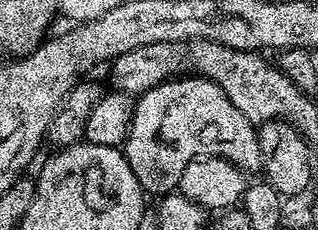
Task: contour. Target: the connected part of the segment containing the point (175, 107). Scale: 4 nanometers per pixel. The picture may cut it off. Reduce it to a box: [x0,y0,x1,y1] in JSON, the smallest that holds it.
[123,75,261,194]

